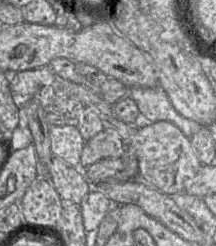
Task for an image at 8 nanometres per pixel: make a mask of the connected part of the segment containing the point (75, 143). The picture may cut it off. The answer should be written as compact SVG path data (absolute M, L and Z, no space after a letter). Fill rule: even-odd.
M74 125L49 126L49 139L53 156L73 167L80 167L86 140Z

